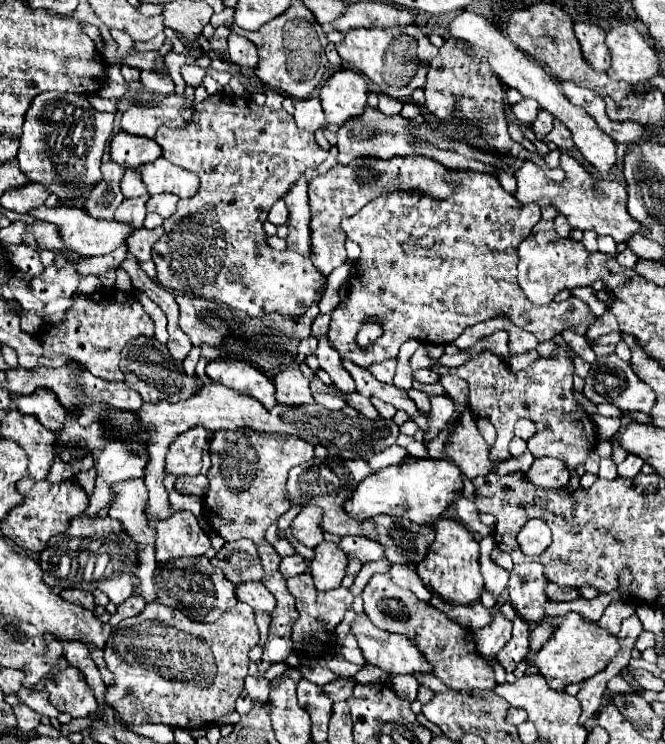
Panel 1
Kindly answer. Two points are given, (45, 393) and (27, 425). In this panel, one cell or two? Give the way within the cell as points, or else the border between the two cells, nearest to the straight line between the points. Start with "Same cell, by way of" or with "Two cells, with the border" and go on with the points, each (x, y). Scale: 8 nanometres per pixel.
Two cells, with the border (12, 408), (16, 408), (18, 413), (35, 416), (46, 429), (55, 433)

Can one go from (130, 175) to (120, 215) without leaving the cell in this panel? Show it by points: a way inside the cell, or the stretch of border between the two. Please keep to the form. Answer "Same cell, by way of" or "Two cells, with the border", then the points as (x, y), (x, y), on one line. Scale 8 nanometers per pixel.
Two cells, with the border (124, 199), (138, 198), (141, 196), (148, 195)

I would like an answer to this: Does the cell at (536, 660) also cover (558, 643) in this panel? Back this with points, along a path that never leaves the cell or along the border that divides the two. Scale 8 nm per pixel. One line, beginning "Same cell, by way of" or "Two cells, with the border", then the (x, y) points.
Same cell, by way of (547, 652)

